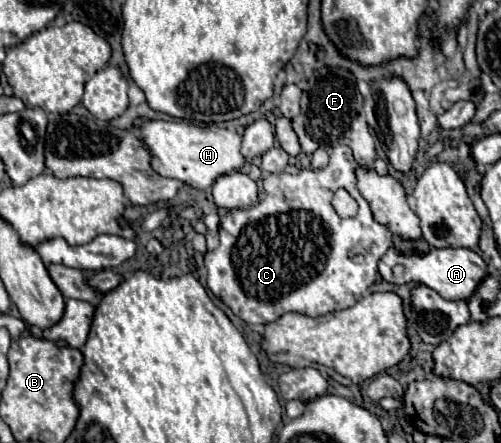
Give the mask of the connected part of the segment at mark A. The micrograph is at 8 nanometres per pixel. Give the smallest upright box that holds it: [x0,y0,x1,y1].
[379,248,485,300]

